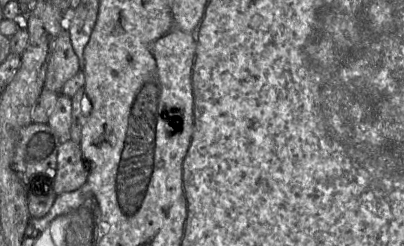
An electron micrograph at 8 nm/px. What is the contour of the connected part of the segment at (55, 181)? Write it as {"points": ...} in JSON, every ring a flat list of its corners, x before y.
{"points":[[65,139,59,146,57,168,50,177,56,194,73,192,87,182,88,165,83,157,80,144]]}

